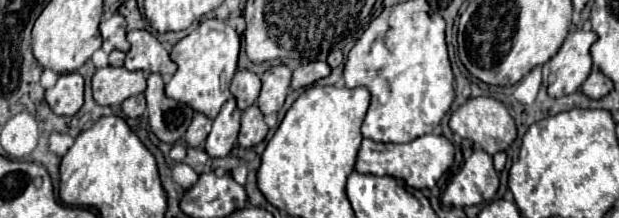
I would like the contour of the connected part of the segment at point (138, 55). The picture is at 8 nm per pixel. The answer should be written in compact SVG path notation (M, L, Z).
M133 30L127 34L131 50L126 53L127 70L143 70L146 74L158 73L163 77L172 76L177 65L171 60L163 44L147 30Z

